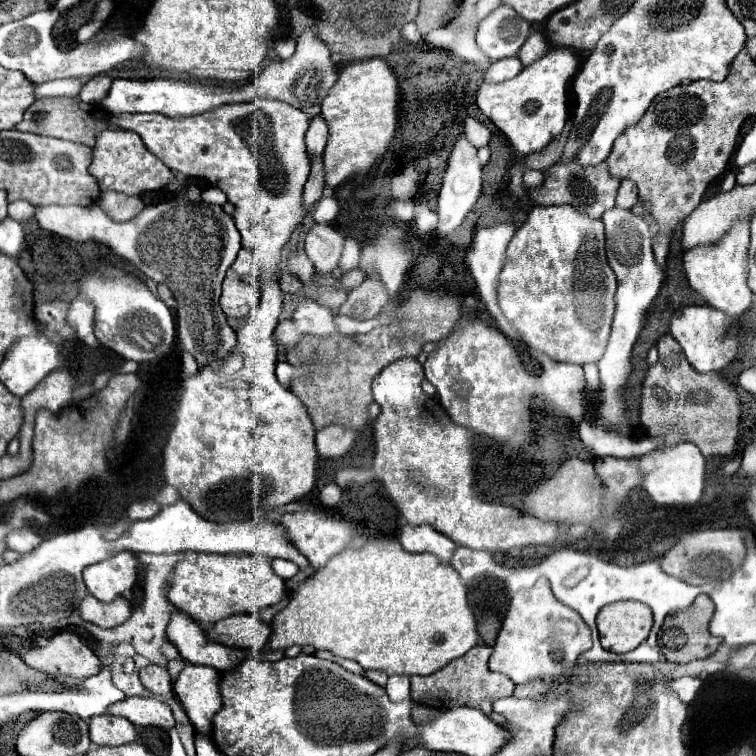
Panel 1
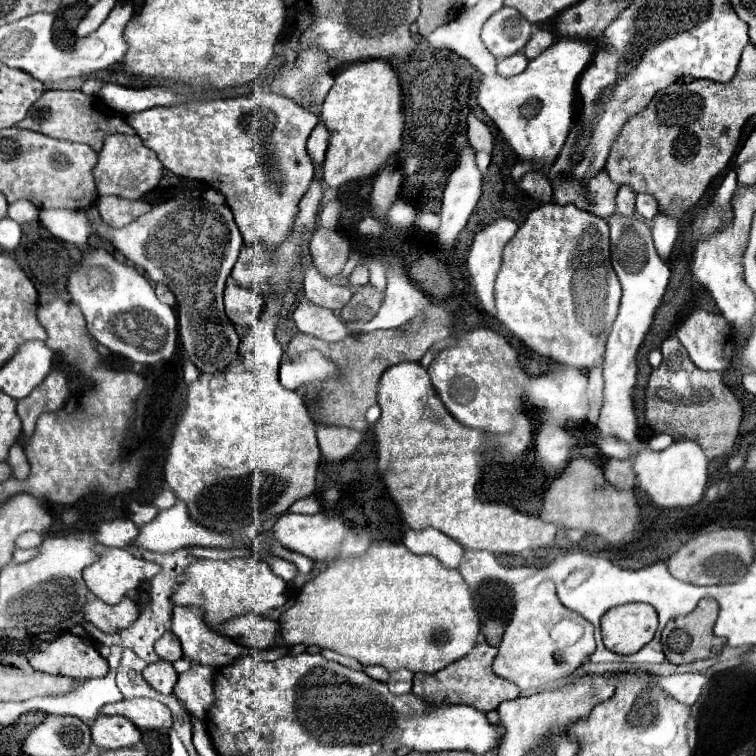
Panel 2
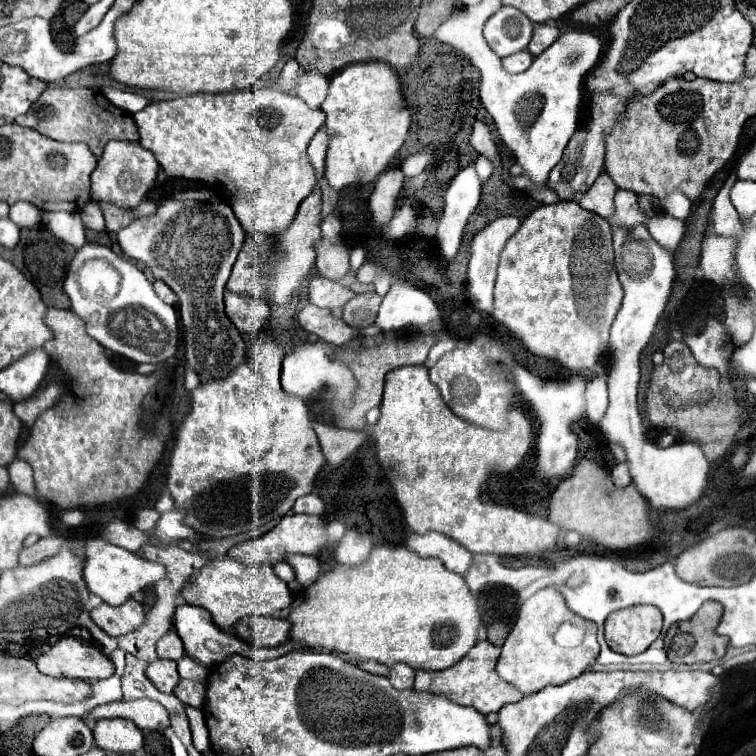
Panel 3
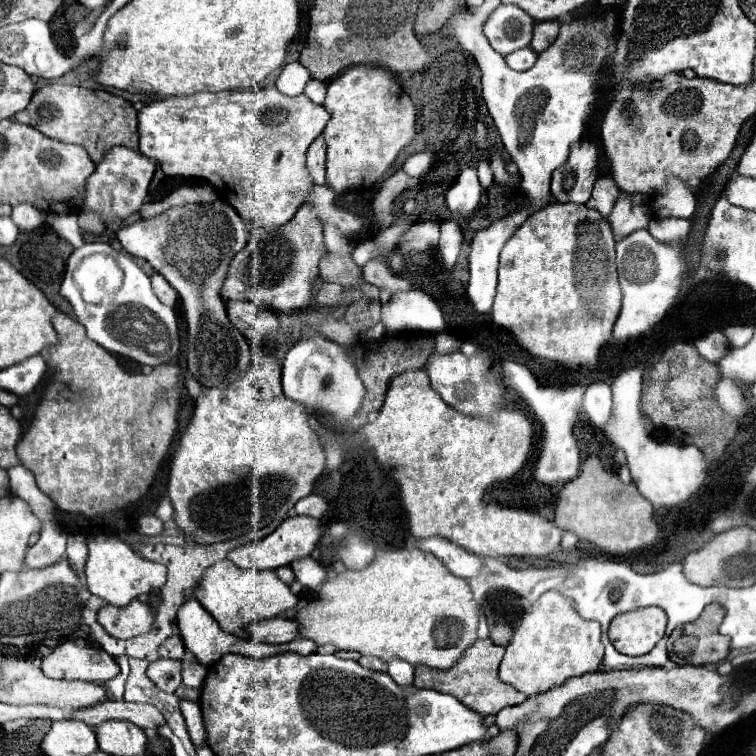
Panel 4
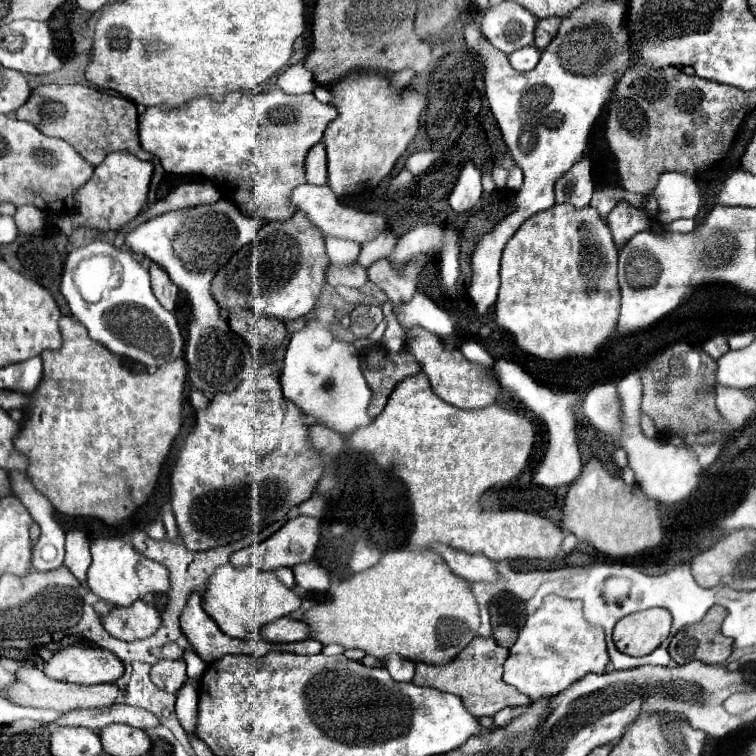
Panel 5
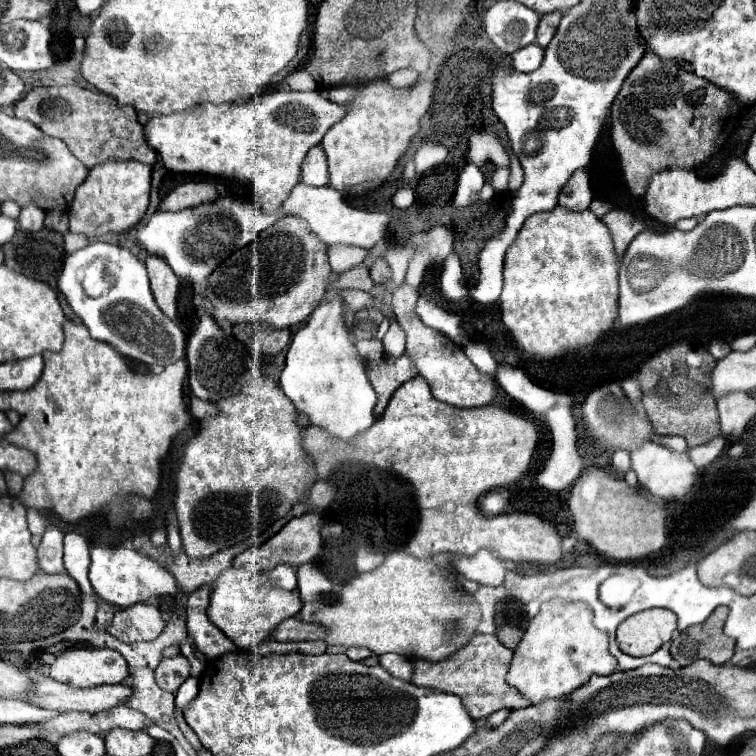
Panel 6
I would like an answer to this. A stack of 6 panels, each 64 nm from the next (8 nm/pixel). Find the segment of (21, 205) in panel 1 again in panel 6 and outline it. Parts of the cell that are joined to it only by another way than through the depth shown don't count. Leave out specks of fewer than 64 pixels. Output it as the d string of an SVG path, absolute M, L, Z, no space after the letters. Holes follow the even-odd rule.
M28 204L20 210L18 226L22 232L38 232L44 226L44 216L46 212L42 208L38 208L36 204Z

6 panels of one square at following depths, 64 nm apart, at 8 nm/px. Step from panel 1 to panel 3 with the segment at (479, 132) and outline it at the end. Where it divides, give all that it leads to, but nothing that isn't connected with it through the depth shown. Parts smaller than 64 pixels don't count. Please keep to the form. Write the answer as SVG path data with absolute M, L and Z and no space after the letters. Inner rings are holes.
M480 120L474 122L472 126L472 134L470 134L470 144L474 146L476 152L484 154L486 158L492 160L492 164L498 164L498 150L496 150L496 144L492 140L492 134L488 130L488 126Z

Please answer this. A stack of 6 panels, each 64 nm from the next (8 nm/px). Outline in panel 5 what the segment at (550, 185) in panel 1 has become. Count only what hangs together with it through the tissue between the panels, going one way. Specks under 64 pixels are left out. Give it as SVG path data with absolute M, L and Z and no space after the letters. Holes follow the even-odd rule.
M600 186L600 188L594 190L594 196L592 196L590 206L594 206L594 208L598 210L598 214L600 214L602 218L606 218L608 212L610 212L620 200L626 200L626 202L630 202L630 204L634 204L634 206L642 206L644 196L640 196L640 194L630 194L630 192L622 190L622 188L616 188L616 186Z

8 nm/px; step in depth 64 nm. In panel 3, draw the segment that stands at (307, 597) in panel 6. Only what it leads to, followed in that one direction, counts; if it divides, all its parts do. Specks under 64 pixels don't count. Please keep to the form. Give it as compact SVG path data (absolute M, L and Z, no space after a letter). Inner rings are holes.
M288 554L286 562L296 570L296 580L302 586L310 586L318 578L318 574L320 574L320 562L318 562L318 558Z

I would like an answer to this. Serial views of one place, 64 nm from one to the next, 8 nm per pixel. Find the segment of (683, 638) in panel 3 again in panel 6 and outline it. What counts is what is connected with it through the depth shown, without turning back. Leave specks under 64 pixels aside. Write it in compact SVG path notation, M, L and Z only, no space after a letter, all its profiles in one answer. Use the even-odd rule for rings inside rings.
M718 606L706 622L684 630L672 640L670 654L680 666L688 666L694 660L710 660L712 664L726 664L734 654L734 640L724 636L722 626L728 616L728 608Z

